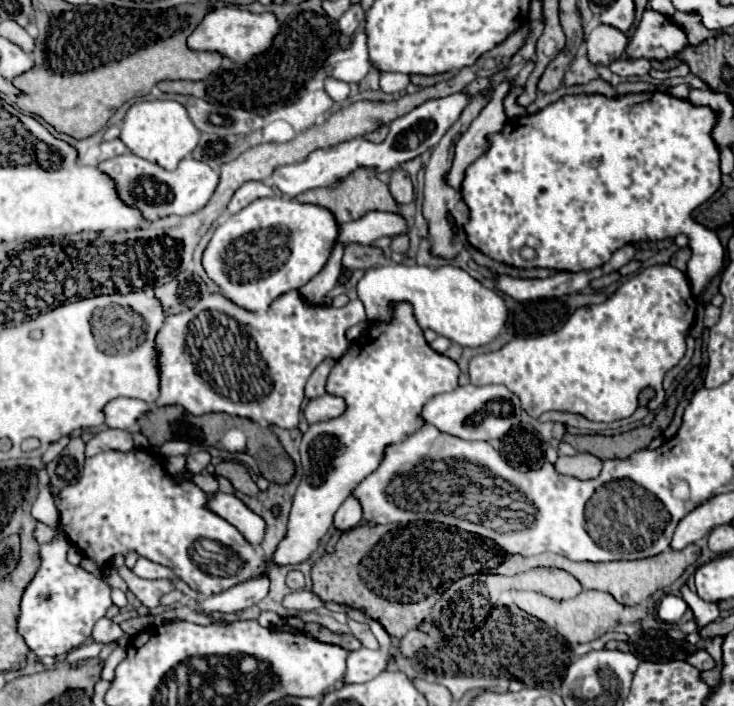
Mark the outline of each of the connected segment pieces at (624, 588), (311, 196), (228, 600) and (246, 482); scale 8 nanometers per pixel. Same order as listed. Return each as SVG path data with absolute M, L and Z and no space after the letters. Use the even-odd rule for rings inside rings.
M696 544L686 546L684 550L666 550L660 556L654 558L644 558L644 560L620 560L620 562L572 562L564 556L552 554L552 552L544 552L538 558L530 558L530 568L536 566L550 566L550 568L560 568L570 572L586 590L600 590L600 592L608 592L612 594L620 604L624 606L636 606L642 604L648 596L652 596L656 590L670 586L674 580L678 580L682 576L682 572L696 562L700 548Z
M368 170L354 172L352 176L348 176L348 180L344 180L344 184L340 184L340 188L316 188L312 192L300 194L296 200L302 202L302 204L316 204L316 206L328 208L334 214L338 224L346 224L346 222L358 220L358 218L362 218L364 214L368 214L372 210L378 210L378 212L400 212L398 204L390 196L388 186L384 182L380 182L374 172L368 172Z
M260 576L260 580L246 580L244 584L232 586L228 592L200 598L196 602L196 610L198 614L212 614L212 612L236 614L240 610L258 604L268 594L268 586L270 586L268 576Z
M220 462L220 464L216 466L216 474L228 478L228 480L232 482L232 486L234 486L238 492L242 492L242 494L258 496L258 492L260 492L260 490L256 488L254 480L250 478L248 470L246 470L242 464L238 464L238 462Z

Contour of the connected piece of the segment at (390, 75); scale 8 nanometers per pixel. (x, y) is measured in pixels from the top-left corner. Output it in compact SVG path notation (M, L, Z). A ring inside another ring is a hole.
M380 72L380 88L384 92L390 92L390 94L404 92L408 84L410 84L410 76L408 74L400 74L400 72Z

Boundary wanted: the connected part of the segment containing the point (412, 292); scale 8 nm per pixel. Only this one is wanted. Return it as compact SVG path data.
M392 264L370 268L358 282L358 298L366 306L368 320L388 320L392 312L390 302L408 300L422 330L432 328L440 336L446 336L452 342L468 348L480 348L490 344L502 332L508 320L506 302L498 292L484 288L468 272L450 264L438 270L430 270L428 266L418 264Z

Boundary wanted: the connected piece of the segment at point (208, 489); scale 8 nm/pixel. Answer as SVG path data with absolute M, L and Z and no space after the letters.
M198 474L198 476L192 476L192 482L194 482L202 492L206 492L206 494L216 494L216 492L218 492L218 482L216 482L212 476L202 476L202 474Z

